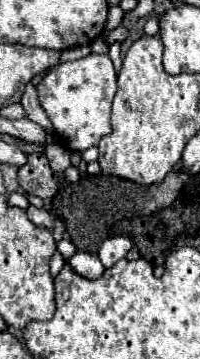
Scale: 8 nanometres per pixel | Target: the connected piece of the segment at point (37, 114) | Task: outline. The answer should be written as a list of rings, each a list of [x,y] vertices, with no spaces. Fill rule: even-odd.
[[[31,82],[25,86],[21,106],[23,106],[29,120],[37,122],[39,126],[43,126],[47,130],[47,144],[51,144],[53,142],[53,126],[49,126],[49,118],[47,118],[45,110],[41,110],[39,100],[37,100],[37,90],[35,90],[35,86]]]

